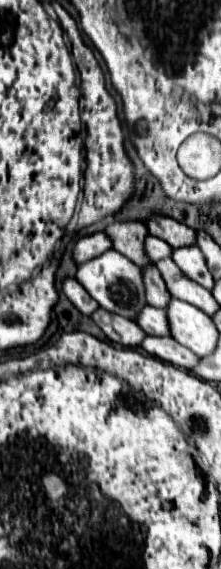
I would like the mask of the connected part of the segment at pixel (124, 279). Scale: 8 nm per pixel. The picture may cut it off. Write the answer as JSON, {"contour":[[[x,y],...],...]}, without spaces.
{"contour":[[[110,249],[104,255],[82,263],[78,267],[76,279],[82,283],[82,287],[110,313],[120,313],[122,317],[134,319],[134,313],[142,309],[142,305],[148,305],[146,293],[144,293],[144,281],[142,281],[142,269],[134,265],[128,257],[122,257],[122,253]]]}

